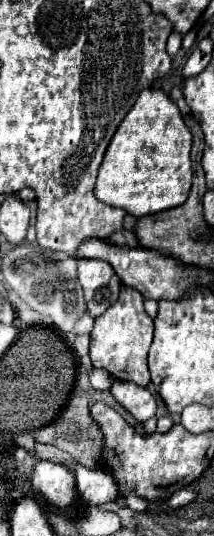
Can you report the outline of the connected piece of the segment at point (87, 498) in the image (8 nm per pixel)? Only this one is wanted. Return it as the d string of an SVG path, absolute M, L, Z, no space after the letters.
M76 466L76 488L78 496L88 506L106 506L118 498L118 484L108 470Z

